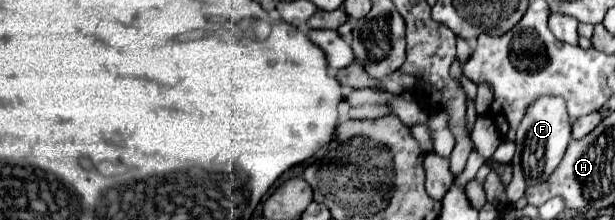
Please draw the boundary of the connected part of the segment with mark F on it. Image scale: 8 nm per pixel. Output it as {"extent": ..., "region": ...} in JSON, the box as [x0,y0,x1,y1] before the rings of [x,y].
{"extent":[505,95,571,203],"region":[[[555,95],[535,99],[527,107],[527,111],[517,127],[517,139],[515,139],[517,151],[511,161],[513,163],[513,179],[505,191],[509,203],[519,201],[523,197],[525,187],[543,183],[555,171],[569,141],[571,141],[571,119],[567,115],[565,101]]]}

